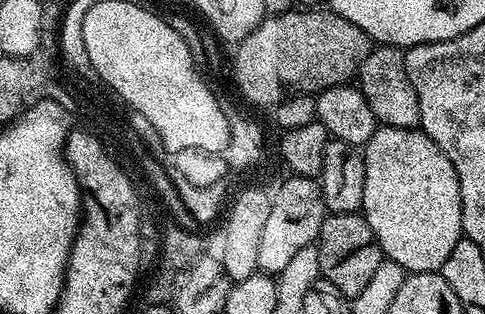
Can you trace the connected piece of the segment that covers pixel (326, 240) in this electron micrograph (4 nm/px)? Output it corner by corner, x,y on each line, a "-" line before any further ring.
333,212
325,215
315,247
320,259
321,277
338,286
338,290
342,290
342,294
349,298
362,294
362,289
370,282
374,270
378,270
382,259
380,243
376,241
374,230
370,230
363,215
354,212

